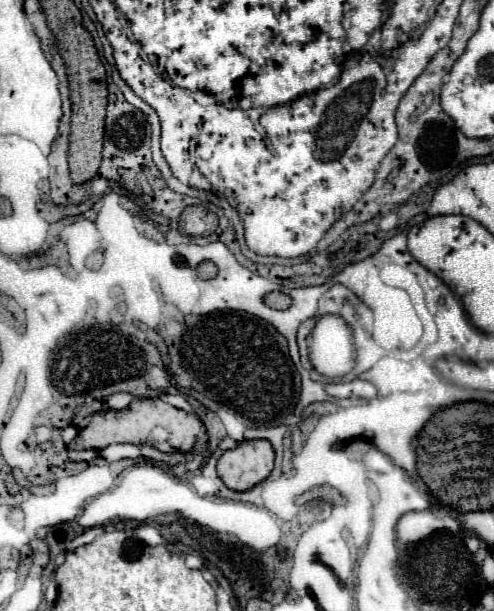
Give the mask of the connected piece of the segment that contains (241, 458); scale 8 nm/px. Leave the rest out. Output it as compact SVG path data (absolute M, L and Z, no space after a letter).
M243 441L221 455L217 473L233 491L247 491L265 481L273 469L273 447L269 441Z

